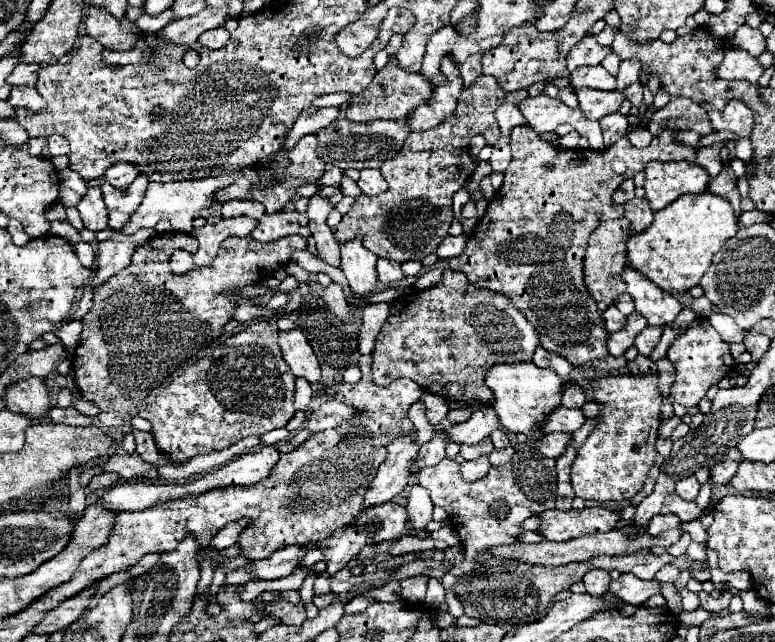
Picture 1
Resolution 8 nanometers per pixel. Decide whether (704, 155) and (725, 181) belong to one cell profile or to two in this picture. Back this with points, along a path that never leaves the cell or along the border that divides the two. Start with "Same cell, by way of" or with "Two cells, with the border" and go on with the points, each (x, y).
Two cells, with the border (710, 177), (716, 177), (723, 170), (724, 165), (721, 161), (720, 150), (724, 146), (726, 146)

